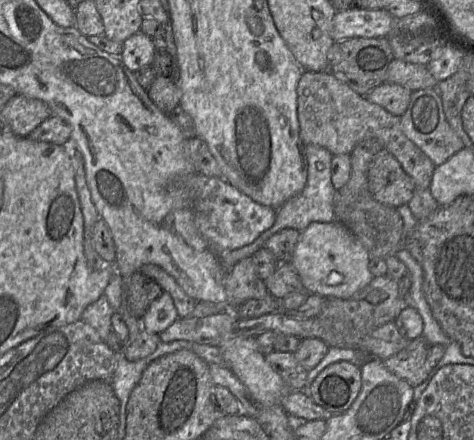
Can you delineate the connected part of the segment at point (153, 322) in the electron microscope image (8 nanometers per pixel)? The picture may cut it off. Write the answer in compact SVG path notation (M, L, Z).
M162 291L140 319L141 328L150 334L160 334L178 319L177 310L169 293Z

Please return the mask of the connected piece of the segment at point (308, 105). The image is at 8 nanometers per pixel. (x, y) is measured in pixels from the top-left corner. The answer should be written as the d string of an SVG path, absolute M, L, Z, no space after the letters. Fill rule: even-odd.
M329 70L304 71L298 81L297 95L299 133L305 146L312 144L323 147L332 155L350 154L360 141L376 138L398 160L416 188L429 188L436 166L403 133L400 117L359 95Z

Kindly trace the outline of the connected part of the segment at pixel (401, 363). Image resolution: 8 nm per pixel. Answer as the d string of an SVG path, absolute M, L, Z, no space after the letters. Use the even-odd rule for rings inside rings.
M423 337L411 340L395 355L383 360L386 368L411 387L420 385L429 375L426 360L430 345Z

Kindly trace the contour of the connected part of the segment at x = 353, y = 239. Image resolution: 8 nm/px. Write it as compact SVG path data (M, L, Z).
M312 222L301 233L290 264L297 271L307 293L324 298L347 299L374 278L369 270L370 256L359 239L342 223Z

